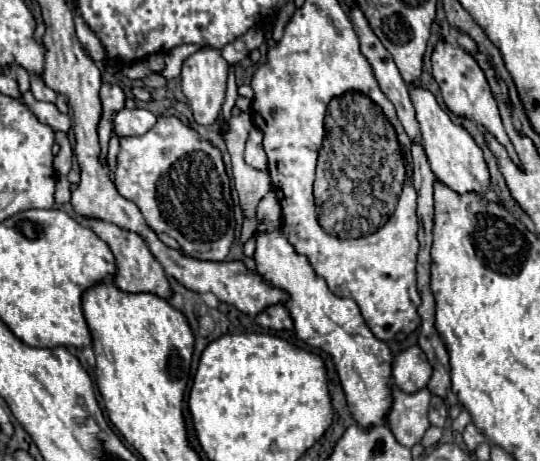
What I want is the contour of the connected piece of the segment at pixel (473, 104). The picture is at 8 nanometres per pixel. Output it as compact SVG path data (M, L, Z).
M440 41L434 51L432 51L432 77L434 81L438 83L440 87L440 95L446 103L446 109L456 115L456 117L466 117L470 121L474 121L482 131L490 133L496 137L498 143L502 143L510 155L510 159L522 169L522 163L504 131L504 125L502 125L502 119L500 119L500 111L498 111L498 103L490 91L490 85L488 85L488 79L482 71L482 67L478 65L478 61L464 49L464 47L454 47L450 45L448 41Z

